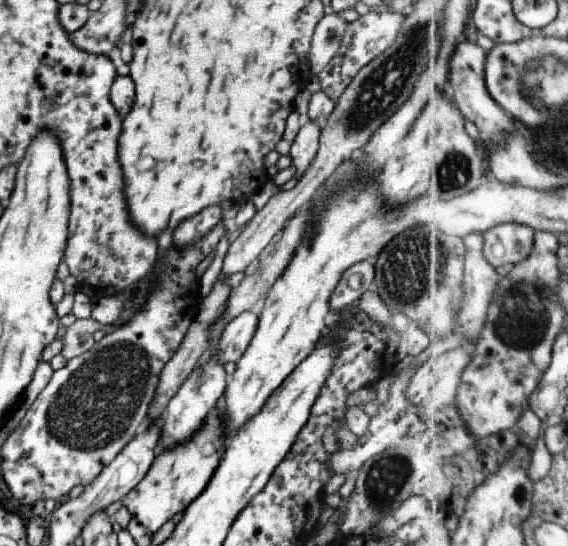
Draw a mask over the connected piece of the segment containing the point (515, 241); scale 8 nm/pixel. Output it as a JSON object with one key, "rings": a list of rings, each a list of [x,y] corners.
{"rings":[[[507,223],[485,233],[485,252],[494,267],[508,271],[523,260],[535,248],[535,234],[531,226]]]}

